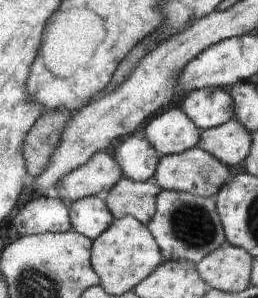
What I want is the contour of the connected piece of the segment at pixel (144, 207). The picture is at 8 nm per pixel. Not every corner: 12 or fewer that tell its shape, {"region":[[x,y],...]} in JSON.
{"region":[[122,176],[104,201],[114,219],[147,225],[161,187]]}

